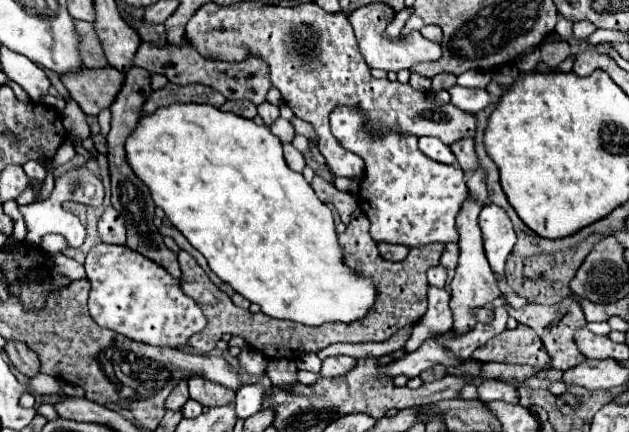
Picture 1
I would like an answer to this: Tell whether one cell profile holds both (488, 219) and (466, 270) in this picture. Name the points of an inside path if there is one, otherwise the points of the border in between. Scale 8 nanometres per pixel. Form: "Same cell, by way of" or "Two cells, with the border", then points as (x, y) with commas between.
Two cells, with the border (484, 203), (478, 217), (478, 223), (488, 263), (497, 275)

